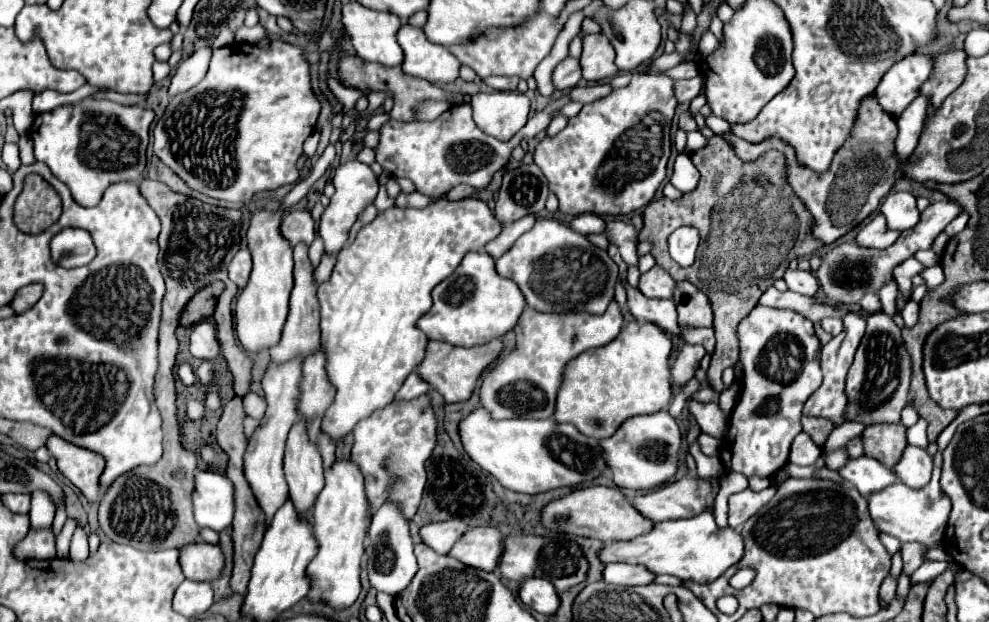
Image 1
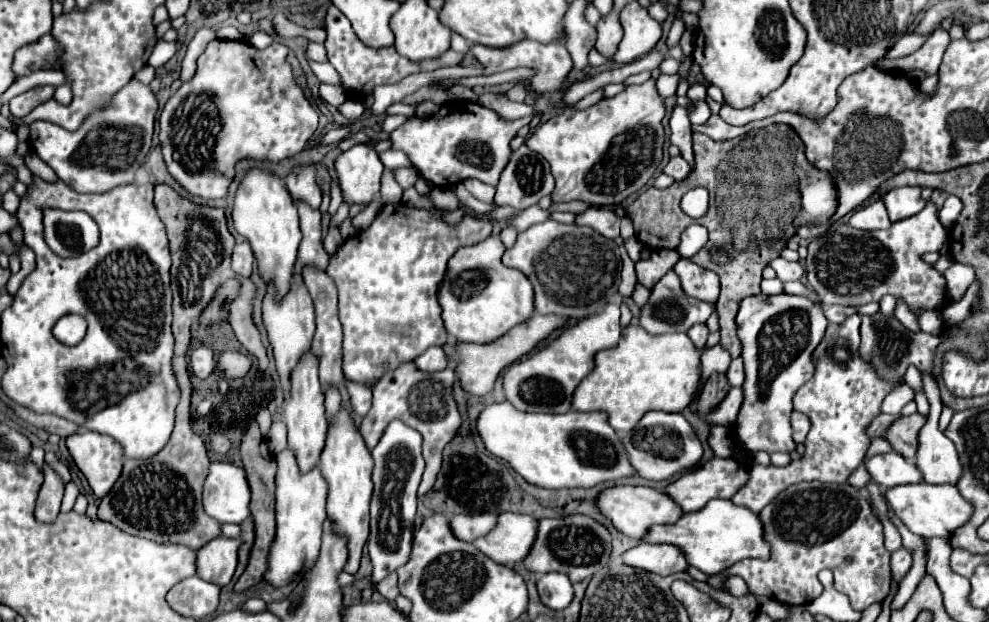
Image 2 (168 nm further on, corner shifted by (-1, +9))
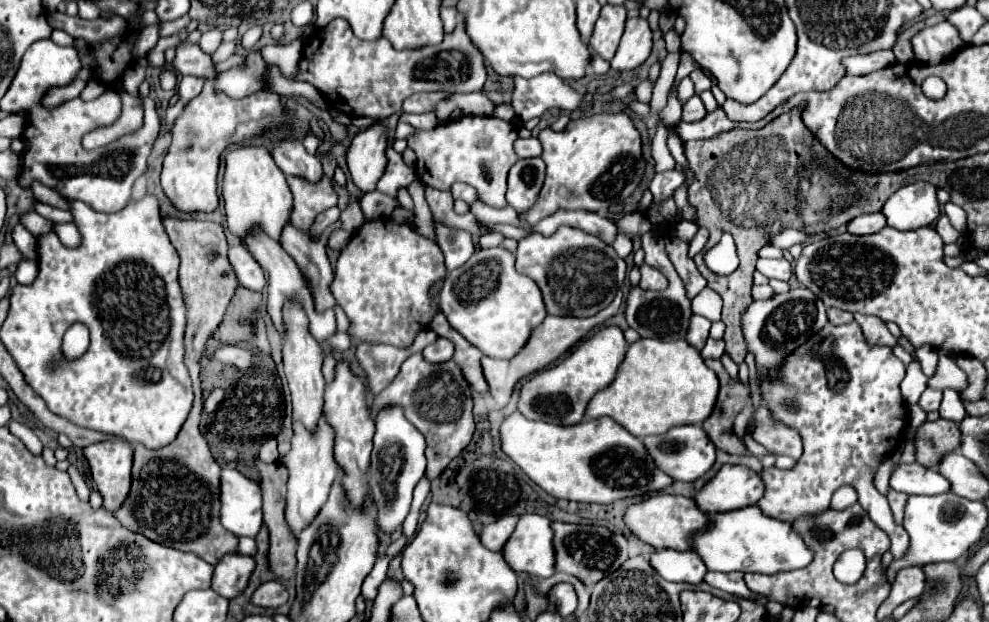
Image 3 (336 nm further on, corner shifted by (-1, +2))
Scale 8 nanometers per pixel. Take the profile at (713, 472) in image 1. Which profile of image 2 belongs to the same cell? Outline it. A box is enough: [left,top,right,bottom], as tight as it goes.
[701,346,731,386]

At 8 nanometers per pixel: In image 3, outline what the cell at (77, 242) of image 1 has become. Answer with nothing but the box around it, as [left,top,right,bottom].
[53,223,81,249]

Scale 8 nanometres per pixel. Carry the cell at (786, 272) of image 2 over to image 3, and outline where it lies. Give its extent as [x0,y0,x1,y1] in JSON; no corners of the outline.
[757,259,793,281]

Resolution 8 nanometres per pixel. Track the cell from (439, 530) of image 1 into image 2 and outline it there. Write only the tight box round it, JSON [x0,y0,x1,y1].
[449,514,497,542]

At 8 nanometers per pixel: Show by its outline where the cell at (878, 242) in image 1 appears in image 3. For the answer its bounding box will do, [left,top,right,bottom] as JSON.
[847,213,887,235]

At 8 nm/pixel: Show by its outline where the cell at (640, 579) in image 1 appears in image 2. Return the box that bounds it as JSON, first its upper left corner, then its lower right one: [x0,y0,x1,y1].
[623,542,689,576]

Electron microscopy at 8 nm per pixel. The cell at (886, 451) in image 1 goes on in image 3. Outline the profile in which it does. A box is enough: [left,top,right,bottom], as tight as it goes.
[913,419,959,467]

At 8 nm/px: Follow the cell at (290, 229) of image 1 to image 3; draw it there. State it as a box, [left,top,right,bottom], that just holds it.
[273,139,323,181]

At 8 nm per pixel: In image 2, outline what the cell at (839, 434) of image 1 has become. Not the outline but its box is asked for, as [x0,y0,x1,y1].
[881,382,914,415]

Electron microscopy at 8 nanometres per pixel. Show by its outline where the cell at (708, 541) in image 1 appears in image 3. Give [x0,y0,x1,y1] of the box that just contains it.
[689,505,813,573]

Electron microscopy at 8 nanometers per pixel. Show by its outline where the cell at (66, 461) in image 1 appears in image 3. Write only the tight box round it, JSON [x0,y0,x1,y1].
[83,439,131,511]

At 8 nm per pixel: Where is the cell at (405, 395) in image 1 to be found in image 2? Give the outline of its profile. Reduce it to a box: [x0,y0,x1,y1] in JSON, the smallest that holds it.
[417,346,447,372]

